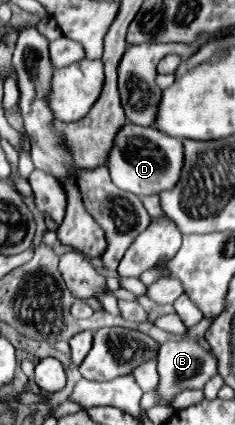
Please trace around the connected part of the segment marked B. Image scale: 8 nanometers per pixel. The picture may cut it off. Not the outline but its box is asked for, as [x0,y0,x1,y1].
[158,317,218,405]

